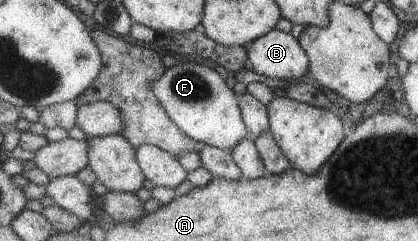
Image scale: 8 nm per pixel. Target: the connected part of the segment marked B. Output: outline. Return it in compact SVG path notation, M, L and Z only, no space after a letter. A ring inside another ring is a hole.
M271 29L248 43L250 69L275 79L299 79L308 69L307 54L290 32Z

